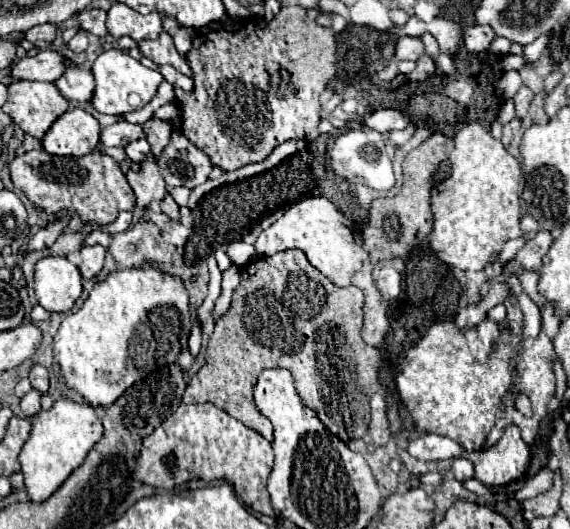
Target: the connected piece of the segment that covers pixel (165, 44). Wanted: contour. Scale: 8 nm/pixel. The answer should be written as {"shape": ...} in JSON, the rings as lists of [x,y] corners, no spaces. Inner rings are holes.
{"shape":[[[161,32],[155,40],[139,42],[139,50],[143,56],[153,60],[155,64],[171,64],[175,70],[179,70],[185,76],[191,76],[191,68],[185,58],[181,58],[173,46],[173,38],[167,32]]]}

